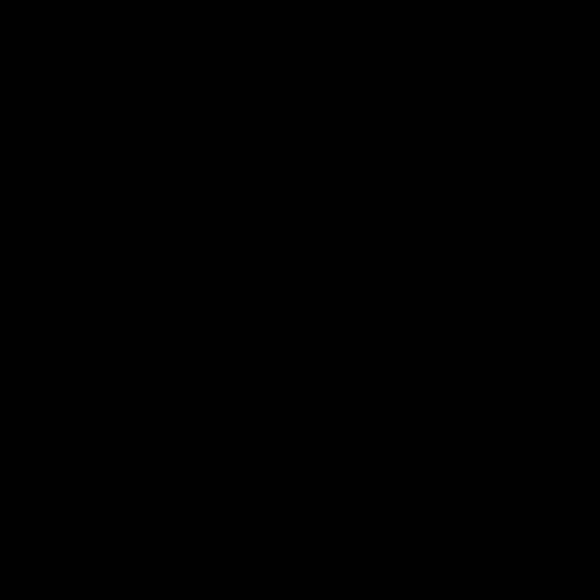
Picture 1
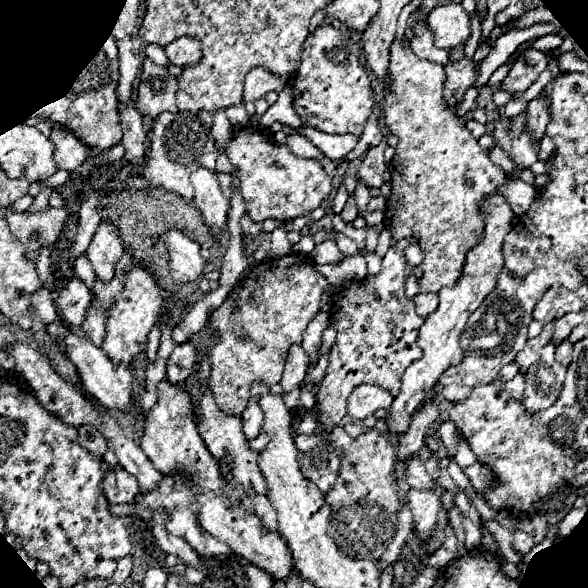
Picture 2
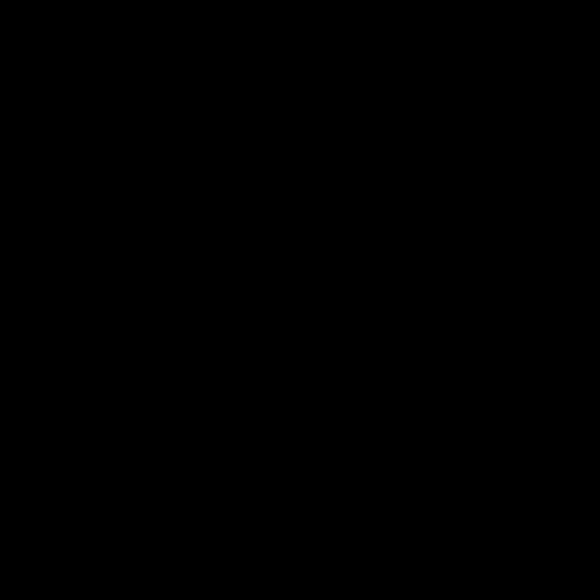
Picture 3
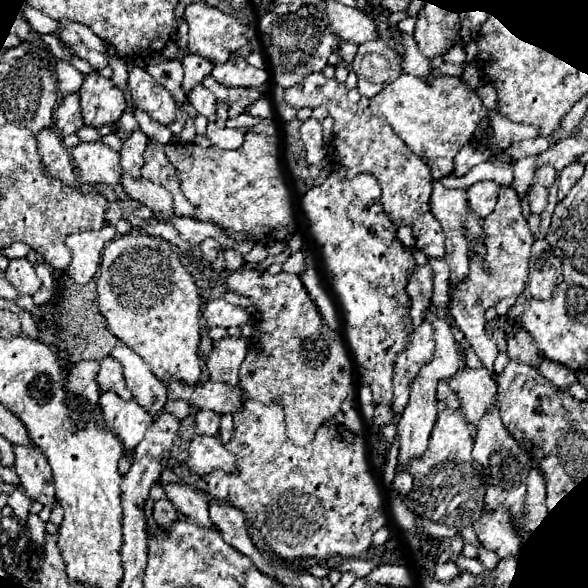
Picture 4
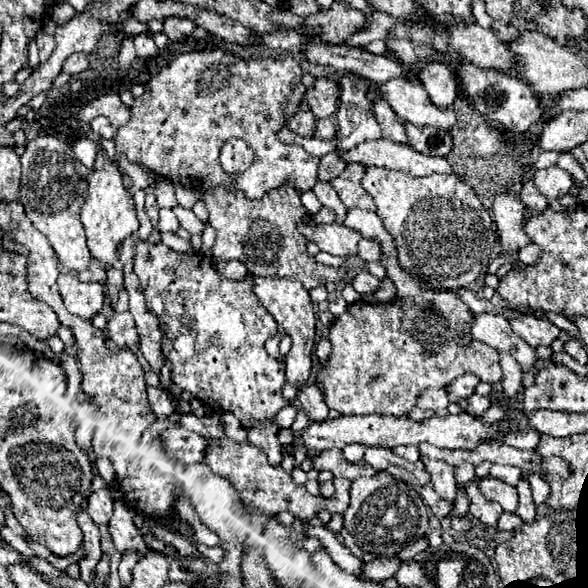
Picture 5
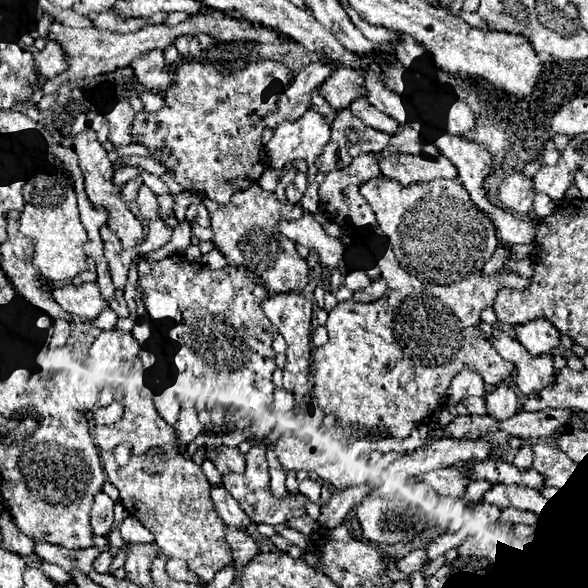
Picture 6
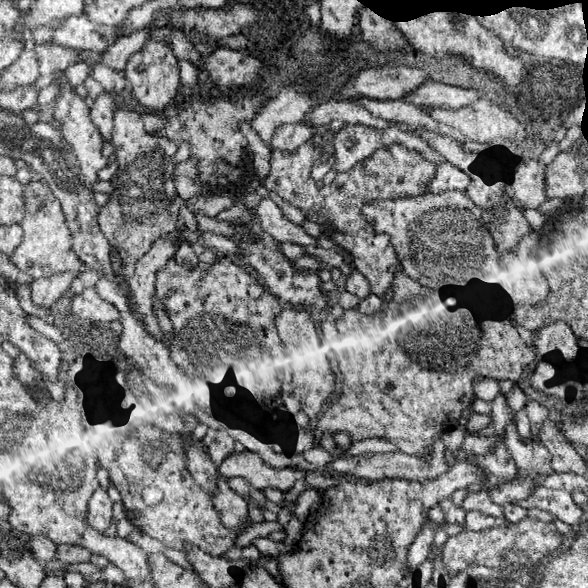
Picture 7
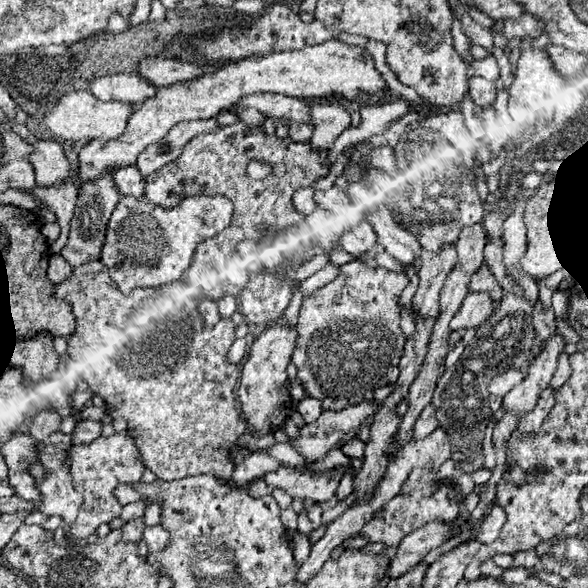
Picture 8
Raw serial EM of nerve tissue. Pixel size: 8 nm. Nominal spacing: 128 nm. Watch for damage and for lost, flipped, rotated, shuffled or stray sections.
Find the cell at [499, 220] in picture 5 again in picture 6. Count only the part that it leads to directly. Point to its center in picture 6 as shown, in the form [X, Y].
[517, 193]

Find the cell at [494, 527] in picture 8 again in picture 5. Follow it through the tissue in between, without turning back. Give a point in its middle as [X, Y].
[100, 505]

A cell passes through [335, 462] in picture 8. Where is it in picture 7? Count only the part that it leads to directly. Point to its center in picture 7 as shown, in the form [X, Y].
[319, 457]

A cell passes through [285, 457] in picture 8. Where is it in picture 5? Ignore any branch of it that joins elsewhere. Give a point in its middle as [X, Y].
[384, 356]

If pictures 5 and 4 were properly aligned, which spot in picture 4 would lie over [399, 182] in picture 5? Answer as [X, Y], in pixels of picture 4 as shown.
[162, 347]

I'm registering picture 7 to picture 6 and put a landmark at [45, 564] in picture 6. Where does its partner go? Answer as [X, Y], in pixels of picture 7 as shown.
[43, 559]

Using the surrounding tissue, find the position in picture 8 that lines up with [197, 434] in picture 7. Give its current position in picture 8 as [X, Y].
[388, 440]

